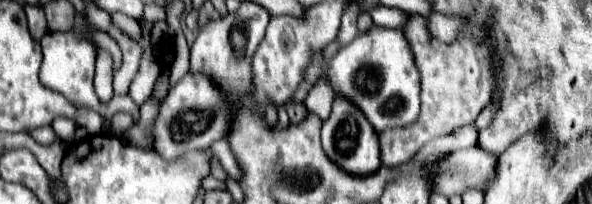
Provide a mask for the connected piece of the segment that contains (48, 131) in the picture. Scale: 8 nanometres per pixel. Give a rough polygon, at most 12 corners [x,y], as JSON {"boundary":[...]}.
{"boundary":[[50,128],[30,132],[40,144],[56,142],[58,136]]}

